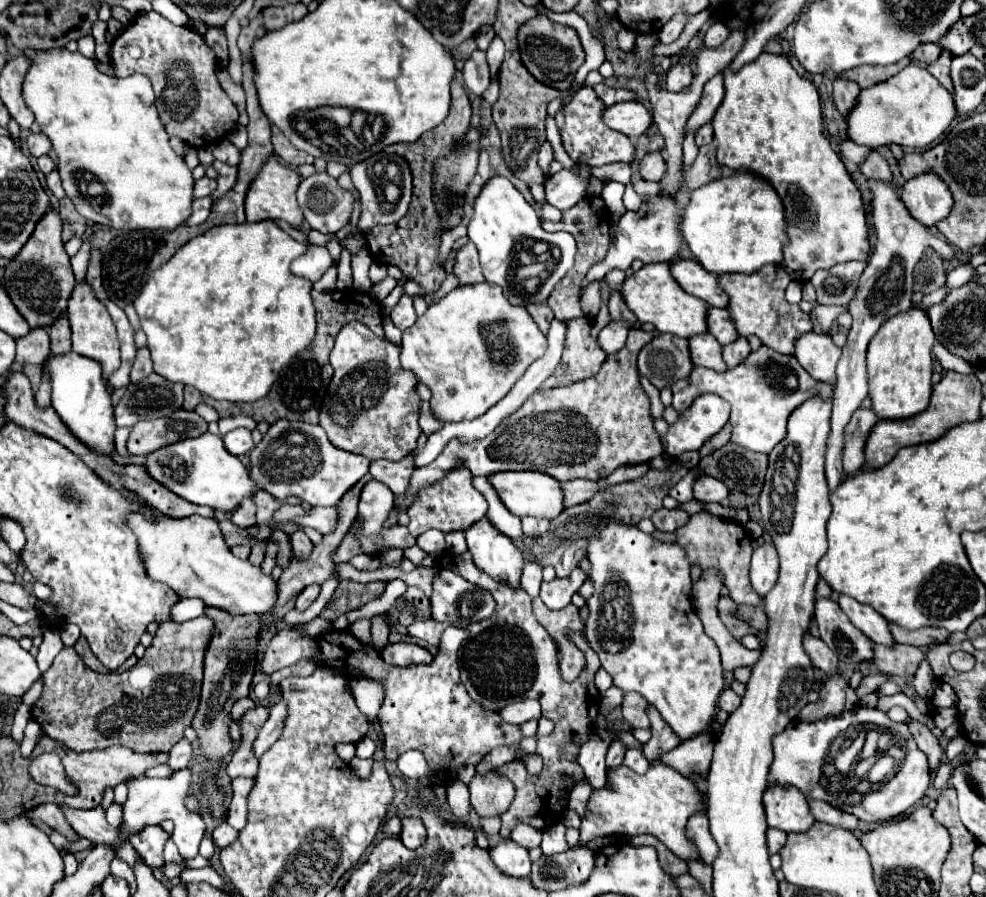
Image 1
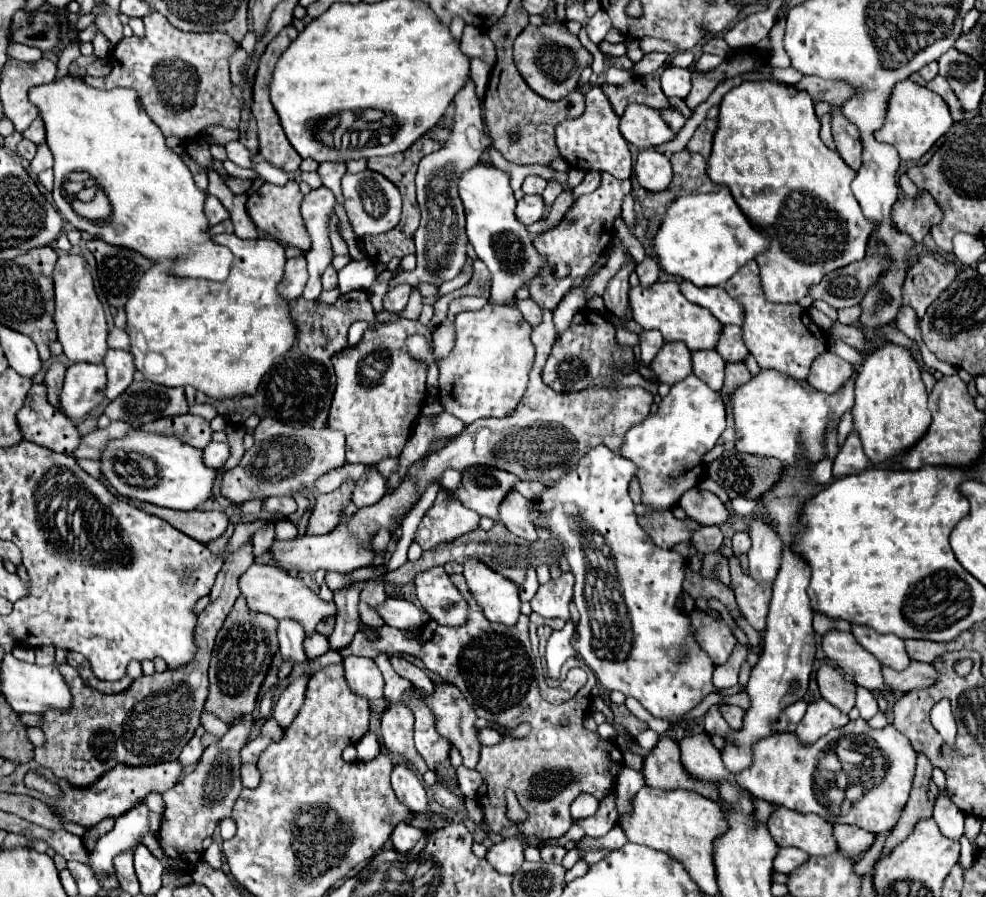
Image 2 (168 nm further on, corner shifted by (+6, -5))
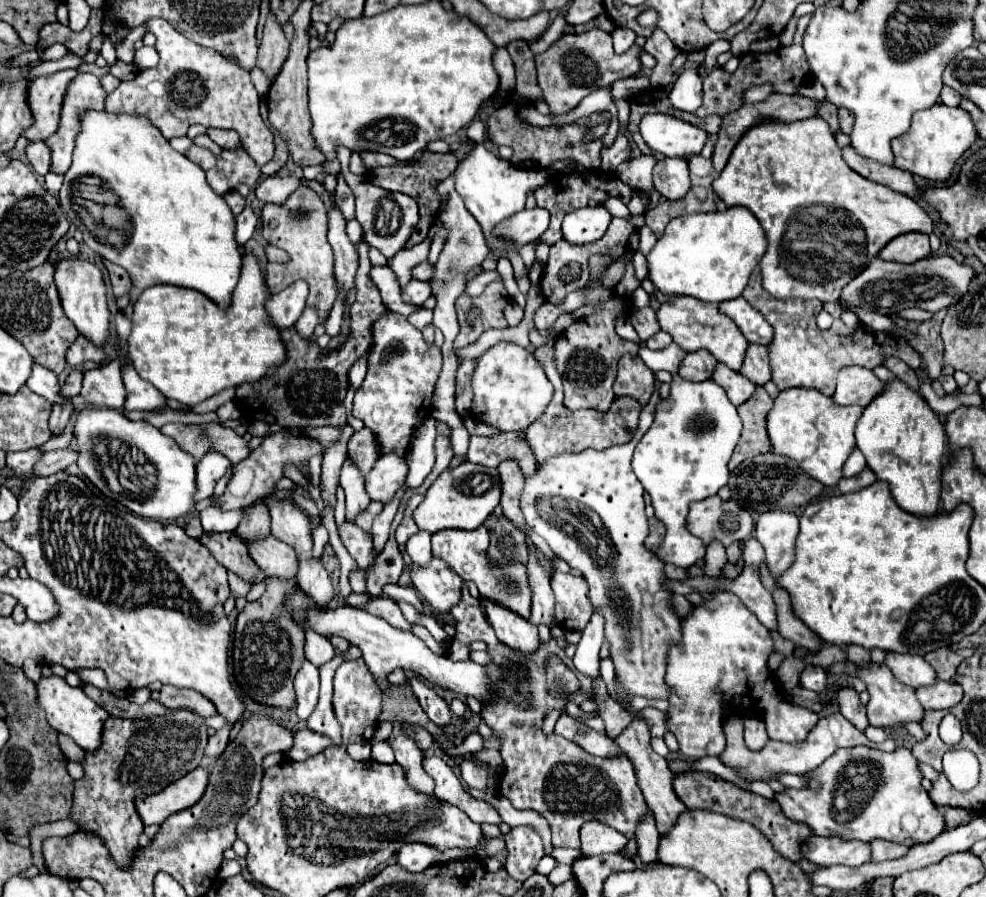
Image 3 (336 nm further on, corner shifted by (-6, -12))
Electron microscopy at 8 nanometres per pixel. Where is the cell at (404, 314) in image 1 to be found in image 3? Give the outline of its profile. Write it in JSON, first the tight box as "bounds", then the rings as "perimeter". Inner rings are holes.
{"bounds":[401,279,431,307],"perimeter":[[[411,279],[411,281],[401,289],[403,301],[405,301],[405,303],[411,303],[411,305],[417,305],[417,307],[421,307],[421,305],[427,301],[429,295],[431,295],[429,283],[417,281],[417,279]]]}

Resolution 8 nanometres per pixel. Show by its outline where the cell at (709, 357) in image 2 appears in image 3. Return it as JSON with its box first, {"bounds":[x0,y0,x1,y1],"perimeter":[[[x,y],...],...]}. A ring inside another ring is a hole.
{"bounds":[713,363,755,405],"perimeter":[[[717,363],[715,371],[713,371],[713,381],[717,381],[727,391],[727,397],[733,405],[745,403],[753,395],[753,389],[755,389],[755,385],[747,377],[743,377],[741,373],[737,373],[721,363]]]}

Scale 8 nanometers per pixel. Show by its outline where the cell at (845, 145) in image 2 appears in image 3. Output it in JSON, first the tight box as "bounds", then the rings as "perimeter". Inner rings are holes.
{"bounds":[841,145,917,197],"perimeter":[[[847,145],[841,151],[843,151],[843,159],[847,161],[847,165],[853,171],[857,171],[859,175],[863,175],[865,179],[871,179],[875,183],[881,183],[881,185],[891,187],[893,191],[905,193],[909,197],[915,197],[917,187],[915,187],[913,175],[909,171],[897,169],[897,167],[889,167],[889,165],[881,165],[881,163],[875,163],[875,161],[869,161],[867,157],[859,155],[853,149],[853,145]]]}

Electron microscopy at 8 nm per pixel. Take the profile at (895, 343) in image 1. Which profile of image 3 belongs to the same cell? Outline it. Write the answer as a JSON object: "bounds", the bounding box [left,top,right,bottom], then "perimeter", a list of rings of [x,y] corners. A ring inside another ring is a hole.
{"bounds":[855,377,945,515],"perimeter":[[[899,377],[885,381],[883,391],[863,409],[855,439],[877,479],[891,485],[891,493],[901,509],[915,515],[933,515],[939,511],[945,429],[917,389],[911,389]]]}

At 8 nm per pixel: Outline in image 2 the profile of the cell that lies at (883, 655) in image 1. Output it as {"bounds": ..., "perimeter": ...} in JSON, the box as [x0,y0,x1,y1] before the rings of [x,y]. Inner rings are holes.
{"bounds":[883,662,939,692],"perimeter":[[[911,662],[911,666],[907,670],[891,670],[891,668],[883,668],[883,678],[885,684],[891,686],[895,692],[913,692],[913,690],[923,690],[925,686],[933,686],[933,682],[939,680],[937,670],[931,664],[923,664],[923,662]]]}

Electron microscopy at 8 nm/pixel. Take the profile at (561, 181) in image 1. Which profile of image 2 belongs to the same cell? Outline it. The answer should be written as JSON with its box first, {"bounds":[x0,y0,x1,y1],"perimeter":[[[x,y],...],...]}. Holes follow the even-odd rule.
{"bounds":[515,196,545,226],"perimeter":[[[523,196],[519,202],[517,202],[517,208],[515,208],[515,214],[517,214],[517,220],[525,226],[537,222],[541,218],[545,210],[545,202],[541,196]]]}

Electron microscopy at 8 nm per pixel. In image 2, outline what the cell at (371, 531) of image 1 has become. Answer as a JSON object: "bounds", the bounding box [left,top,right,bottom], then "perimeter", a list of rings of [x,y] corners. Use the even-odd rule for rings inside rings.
{"bounds":[353,470,385,508],"perimeter":[[[369,470],[365,478],[359,478],[355,482],[353,490],[353,502],[357,508],[373,506],[373,502],[381,500],[381,494],[385,494],[385,478],[377,474],[377,470]]]}

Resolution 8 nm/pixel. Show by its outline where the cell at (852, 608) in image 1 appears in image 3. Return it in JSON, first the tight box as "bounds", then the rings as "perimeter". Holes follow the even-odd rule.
{"bounds":[885,651,937,689],"perimeter":[[[887,651],[885,653],[885,665],[893,671],[893,675],[901,683],[905,683],[905,685],[909,685],[913,689],[937,681],[935,669],[921,655]]]}

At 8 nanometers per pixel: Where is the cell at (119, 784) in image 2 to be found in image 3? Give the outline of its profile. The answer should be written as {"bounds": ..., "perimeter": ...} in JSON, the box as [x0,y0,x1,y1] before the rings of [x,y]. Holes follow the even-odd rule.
{"bounds":[135,767,207,825],"perimeter":[[[197,767],[185,777],[181,777],[181,781],[167,785],[163,791],[147,797],[137,797],[135,807],[143,825],[155,825],[155,823],[161,825],[165,817],[195,805],[201,799],[205,785],[207,785],[207,771]]]}

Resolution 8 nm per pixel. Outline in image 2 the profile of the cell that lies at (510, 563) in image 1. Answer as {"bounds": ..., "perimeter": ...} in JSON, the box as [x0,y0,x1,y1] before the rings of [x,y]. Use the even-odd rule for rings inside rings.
{"bounds":[463,560,521,626],"perimeter":[[[477,560],[465,562],[463,576],[489,622],[499,622],[505,626],[513,626],[517,622],[521,614],[521,600],[513,582]]]}

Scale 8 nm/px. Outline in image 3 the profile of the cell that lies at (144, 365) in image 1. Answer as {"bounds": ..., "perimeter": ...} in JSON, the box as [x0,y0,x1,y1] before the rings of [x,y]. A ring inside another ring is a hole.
{"bounds":[67,335,109,367],"perimeter":[[[79,335],[79,337],[73,341],[73,345],[69,347],[69,351],[67,351],[67,363],[75,367],[75,365],[79,365],[79,363],[83,363],[83,361],[95,361],[95,363],[99,363],[99,365],[109,363],[109,359],[107,359],[107,355],[105,355],[103,349],[93,347],[91,341],[87,341],[85,337]]]}

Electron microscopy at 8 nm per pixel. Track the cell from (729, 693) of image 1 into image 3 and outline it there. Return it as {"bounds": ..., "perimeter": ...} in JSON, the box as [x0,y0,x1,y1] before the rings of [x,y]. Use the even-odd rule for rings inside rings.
{"bounds":[743,717,769,751],"perimeter":[[[745,717],[743,725],[745,725],[745,733],[743,733],[745,745],[751,751],[761,751],[765,747],[765,743],[769,741],[763,719],[761,717]]]}

